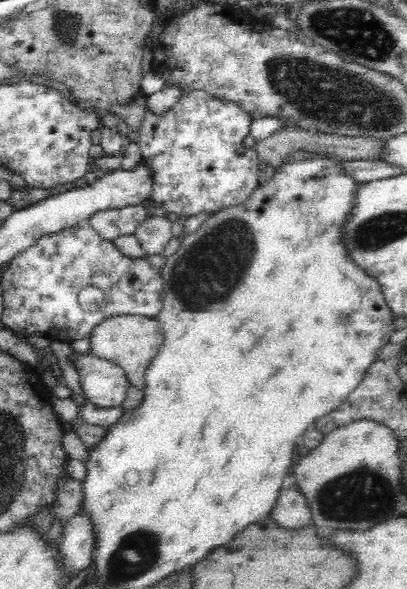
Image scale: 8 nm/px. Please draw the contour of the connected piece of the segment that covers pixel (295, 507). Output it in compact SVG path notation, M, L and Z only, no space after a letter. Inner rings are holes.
M289 481L279 492L278 500L269 513L272 519L286 528L308 526L311 520L310 505L299 485Z

